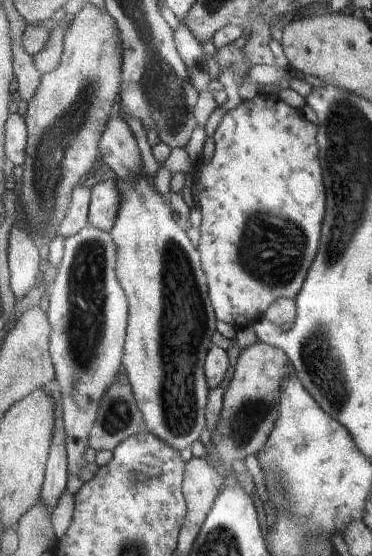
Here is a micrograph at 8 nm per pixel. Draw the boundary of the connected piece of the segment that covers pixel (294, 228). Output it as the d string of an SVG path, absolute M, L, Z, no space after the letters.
M260 93L226 113L213 136L216 151L211 163L197 168L203 233L199 248L208 275L211 299L218 320L236 330L255 325L279 299L297 300L317 259L329 207L321 148L317 141L319 129L305 117L303 110L291 107L280 96Z

